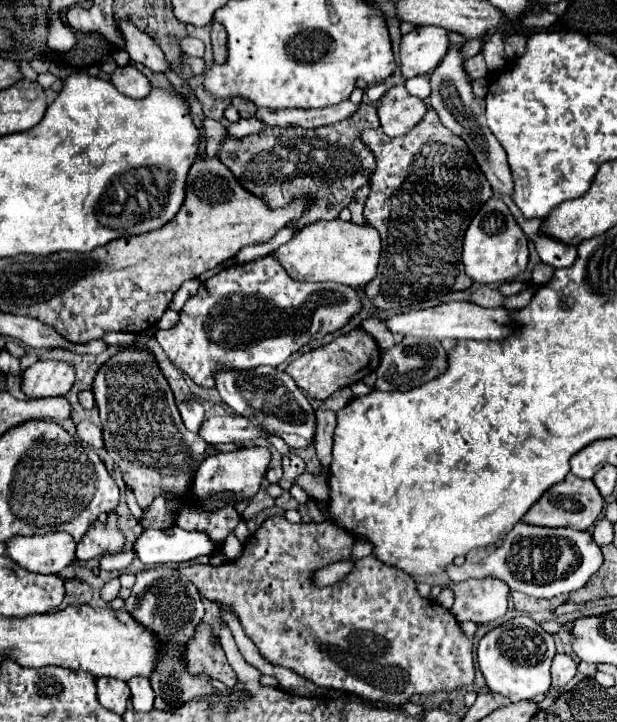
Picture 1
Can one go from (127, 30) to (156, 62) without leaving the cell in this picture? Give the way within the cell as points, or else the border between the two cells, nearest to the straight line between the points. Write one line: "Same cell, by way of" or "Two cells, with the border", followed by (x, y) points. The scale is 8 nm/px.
Same cell, by way of (152, 56)

